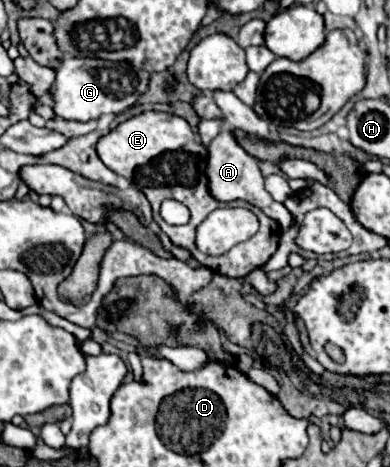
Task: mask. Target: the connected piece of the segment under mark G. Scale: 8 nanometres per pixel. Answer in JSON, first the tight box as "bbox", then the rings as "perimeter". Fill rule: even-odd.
{"bbox":[52,56,148,122],"perimeter":[[[68,56],[56,70],[56,82],[52,86],[52,110],[64,120],[88,122],[102,114],[120,114],[130,108],[140,94],[148,88],[148,74],[136,72],[126,62],[114,64],[100,58],[74,58]]]}

